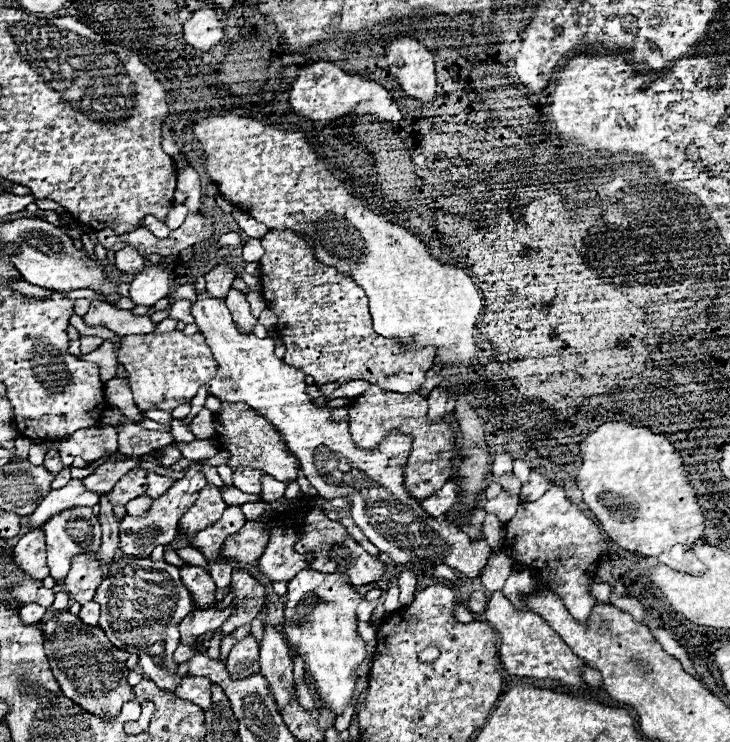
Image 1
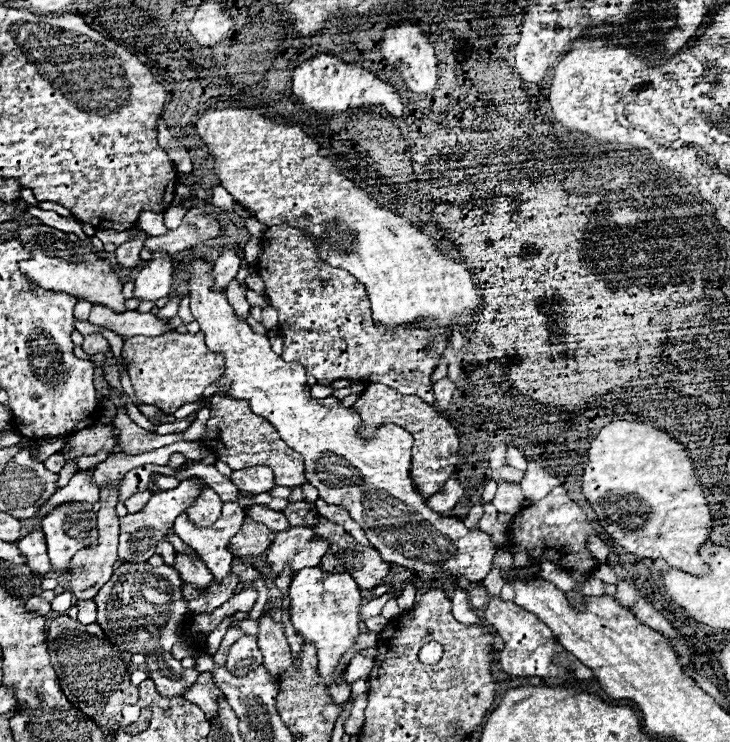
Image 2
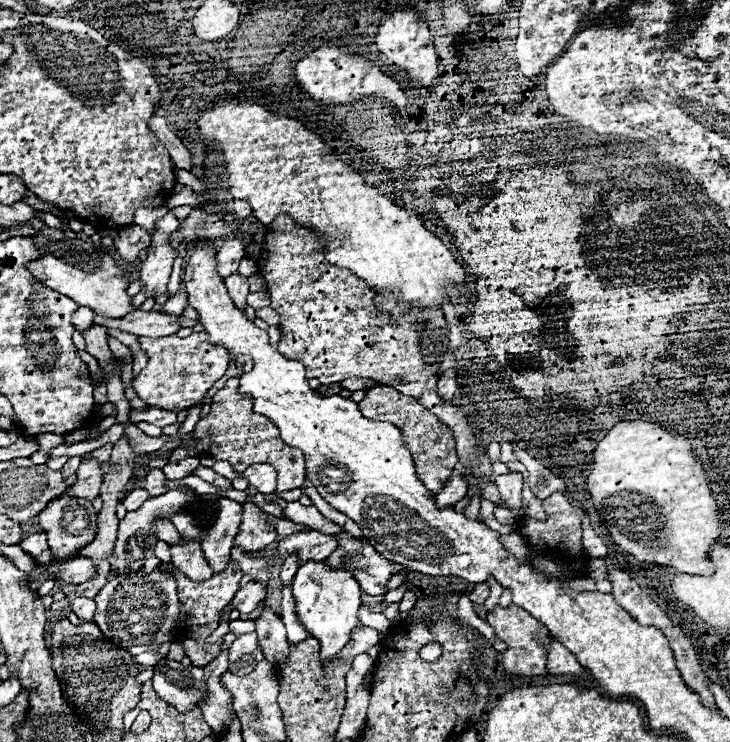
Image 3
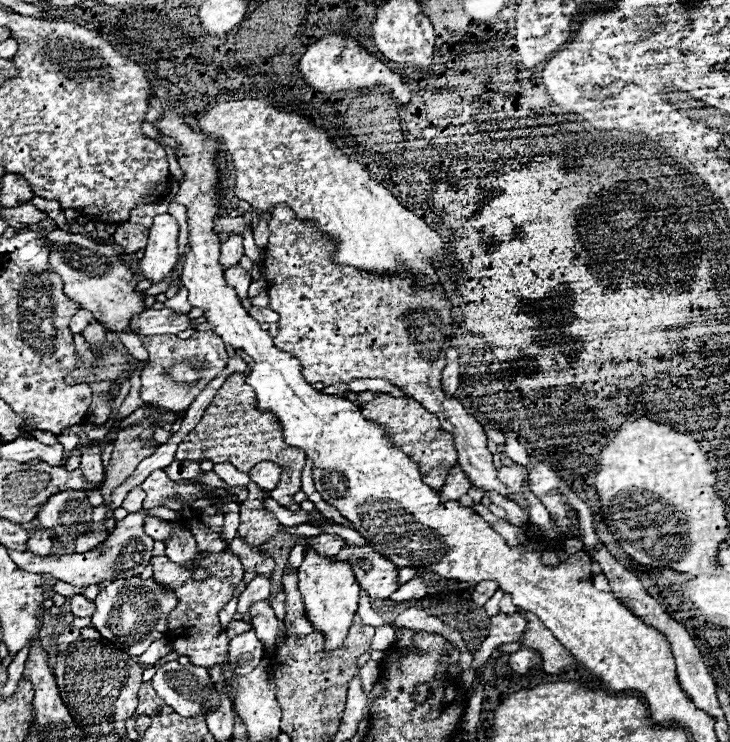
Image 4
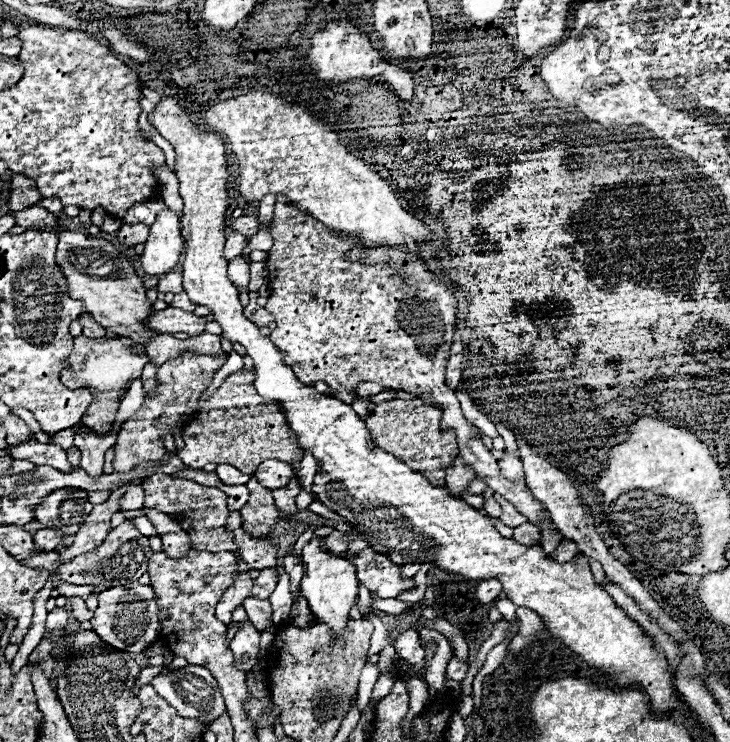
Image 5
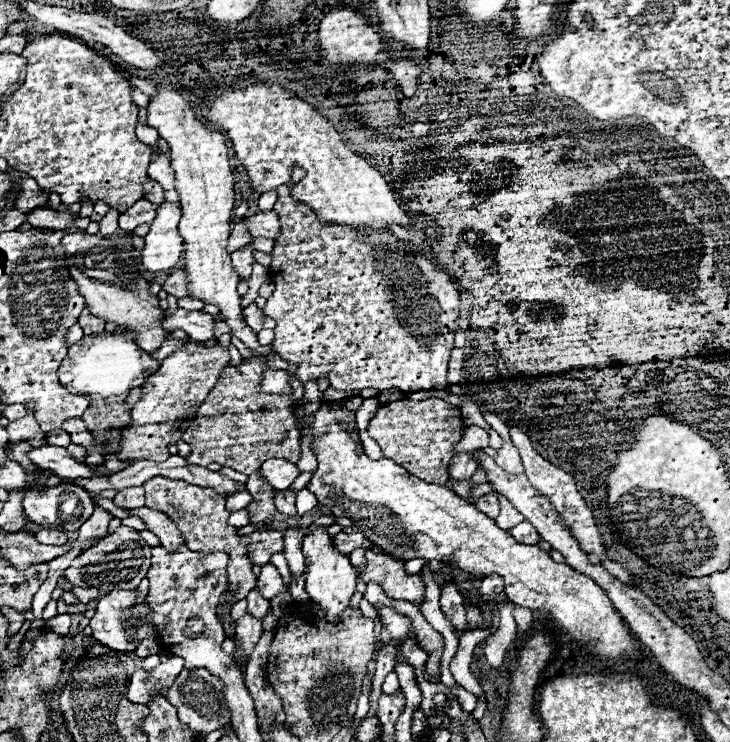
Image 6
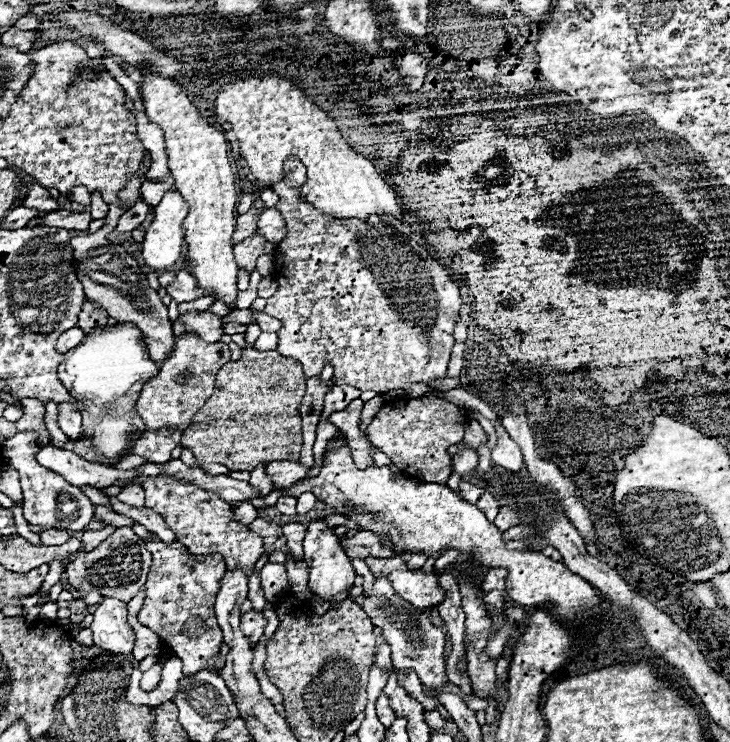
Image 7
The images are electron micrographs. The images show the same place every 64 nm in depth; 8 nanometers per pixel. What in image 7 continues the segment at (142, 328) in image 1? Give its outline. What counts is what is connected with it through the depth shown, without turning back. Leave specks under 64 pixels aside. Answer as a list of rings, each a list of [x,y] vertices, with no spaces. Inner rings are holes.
[[[188,312],[188,314],[182,314],[180,320],[184,322],[186,330],[192,330],[206,342],[220,342],[224,334],[222,316],[212,312]]]

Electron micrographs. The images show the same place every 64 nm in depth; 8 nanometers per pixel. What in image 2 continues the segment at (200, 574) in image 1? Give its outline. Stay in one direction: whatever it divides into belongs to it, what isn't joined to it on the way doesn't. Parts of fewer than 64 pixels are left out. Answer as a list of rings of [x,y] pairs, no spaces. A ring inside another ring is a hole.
[[[176,552],[174,568],[180,572],[180,578],[184,582],[196,584],[198,588],[204,588],[214,578],[212,572],[206,568],[206,564],[200,558],[194,560],[194,558],[190,558],[188,554],[182,554],[182,552]]]

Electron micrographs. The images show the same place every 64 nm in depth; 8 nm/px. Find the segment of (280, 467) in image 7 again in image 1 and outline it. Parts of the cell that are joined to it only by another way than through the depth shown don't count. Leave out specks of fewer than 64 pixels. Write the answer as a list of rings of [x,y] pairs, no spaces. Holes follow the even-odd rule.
[[[236,468],[232,482],[236,488],[240,488],[246,494],[260,494],[262,492],[262,476],[266,476],[264,470]]]

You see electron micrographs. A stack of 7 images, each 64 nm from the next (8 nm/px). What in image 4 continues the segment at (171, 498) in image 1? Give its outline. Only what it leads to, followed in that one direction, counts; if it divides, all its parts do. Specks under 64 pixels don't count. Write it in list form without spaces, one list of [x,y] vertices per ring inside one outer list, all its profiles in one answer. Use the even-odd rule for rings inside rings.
[[[128,514],[124,520],[120,520],[114,528],[114,532],[106,538],[104,544],[98,548],[84,552],[84,554],[48,554],[48,556],[36,556],[32,552],[10,552],[10,558],[20,566],[26,568],[28,572],[38,572],[38,574],[50,574],[56,580],[68,582],[72,586],[88,586],[88,584],[102,584],[102,582],[114,582],[114,580],[128,580],[132,576],[140,576],[142,570],[148,566],[152,554],[152,544],[154,540],[144,534],[142,522],[144,514]]]

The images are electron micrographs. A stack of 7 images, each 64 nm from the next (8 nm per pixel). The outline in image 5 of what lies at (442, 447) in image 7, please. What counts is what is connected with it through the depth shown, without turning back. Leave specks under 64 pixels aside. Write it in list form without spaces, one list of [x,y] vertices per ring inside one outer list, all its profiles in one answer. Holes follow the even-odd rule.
[[[388,400],[376,404],[370,416],[366,418],[366,428],[378,442],[378,446],[402,462],[406,462],[414,472],[422,474],[430,484],[446,484],[446,468],[458,456],[456,432],[444,432],[440,428],[442,410],[430,404],[428,400]]]

